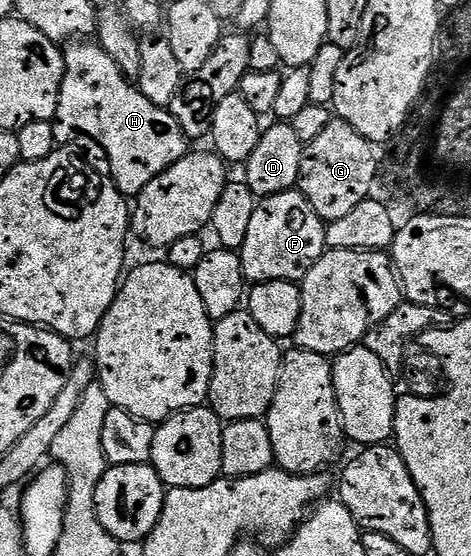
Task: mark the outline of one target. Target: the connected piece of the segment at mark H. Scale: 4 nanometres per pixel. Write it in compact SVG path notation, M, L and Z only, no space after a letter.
M71 42L63 48L63 61L65 62L65 74L61 82L61 90L59 91L59 101L57 102L57 114L54 118L55 125L55 142L59 146L74 145L74 140L92 140L93 143L99 144L101 151L107 155L107 164L109 175L115 181L115 185L119 187L119 191L128 198L138 197L141 190L145 190L145 186L149 186L149 182L153 182L153 178L157 178L157 174L161 174L169 166L173 166L182 156L187 155L189 151L189 141L177 118L171 111L165 108L158 108L153 102L149 102L149 98L145 98L145 94L139 92L138 87L132 81L127 79L125 74L121 74L121 70L117 66L117 62L113 62L113 58L109 58L109 54L105 54L105 50L97 42Z

